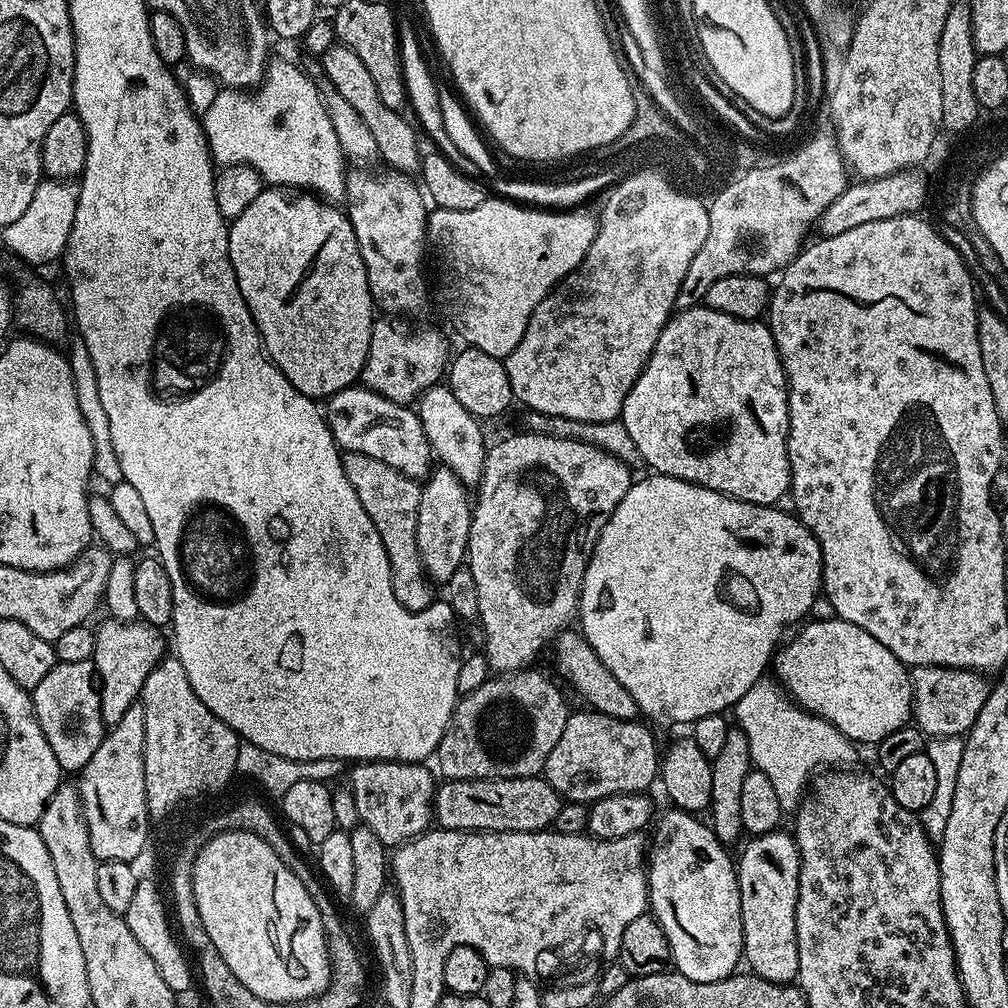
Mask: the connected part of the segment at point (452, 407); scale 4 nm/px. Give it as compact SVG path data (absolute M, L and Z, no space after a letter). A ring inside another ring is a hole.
M446 384L428 388L417 401L416 413L423 424L435 459L443 467L454 470L459 480L469 488L479 485L488 449L479 419L462 406Z

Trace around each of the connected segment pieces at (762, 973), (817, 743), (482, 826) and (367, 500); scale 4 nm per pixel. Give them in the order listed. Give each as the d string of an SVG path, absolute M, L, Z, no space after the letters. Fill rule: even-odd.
M784 830L767 832L761 836L753 836L747 841L744 853L738 856L738 875L740 878L740 901L742 902L742 930L744 931L743 963L748 964L747 971L753 976L764 978L766 982L775 984L791 984L798 977L798 942L796 941L796 907L798 906L798 878L800 877L800 851L796 845L795 835L784 833Z
M761 678L757 684L750 686L750 690L746 690L746 694L742 694L740 701L734 705L735 723L746 734L746 742L750 742L753 769L770 778L781 809L792 814L799 808L813 777L821 770L847 765L844 763L855 758L858 748L846 734L842 734L842 730L821 716L805 712L786 695L779 683L769 680Z
M540 776L509 780L444 780L434 797L434 820L441 828L463 832L543 832L552 828L562 798Z
M344 452L342 459L344 473L350 486L354 486L354 494L358 494L358 502L362 502L362 510L370 514L370 522L374 522L386 546L394 598L398 598L400 605L411 612L426 610L434 603L434 588L424 574L422 558L418 554L418 498L421 485L406 478L406 474L394 470L394 466L386 466L386 462L366 454Z

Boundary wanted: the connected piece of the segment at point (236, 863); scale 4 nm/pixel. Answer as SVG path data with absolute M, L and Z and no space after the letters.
M218 832L203 841L192 864L192 889L210 942L250 994L284 1006L327 993L332 961L318 906L258 834Z

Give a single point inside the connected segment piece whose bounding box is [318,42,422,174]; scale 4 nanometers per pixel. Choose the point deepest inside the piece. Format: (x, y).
(395, 140)

